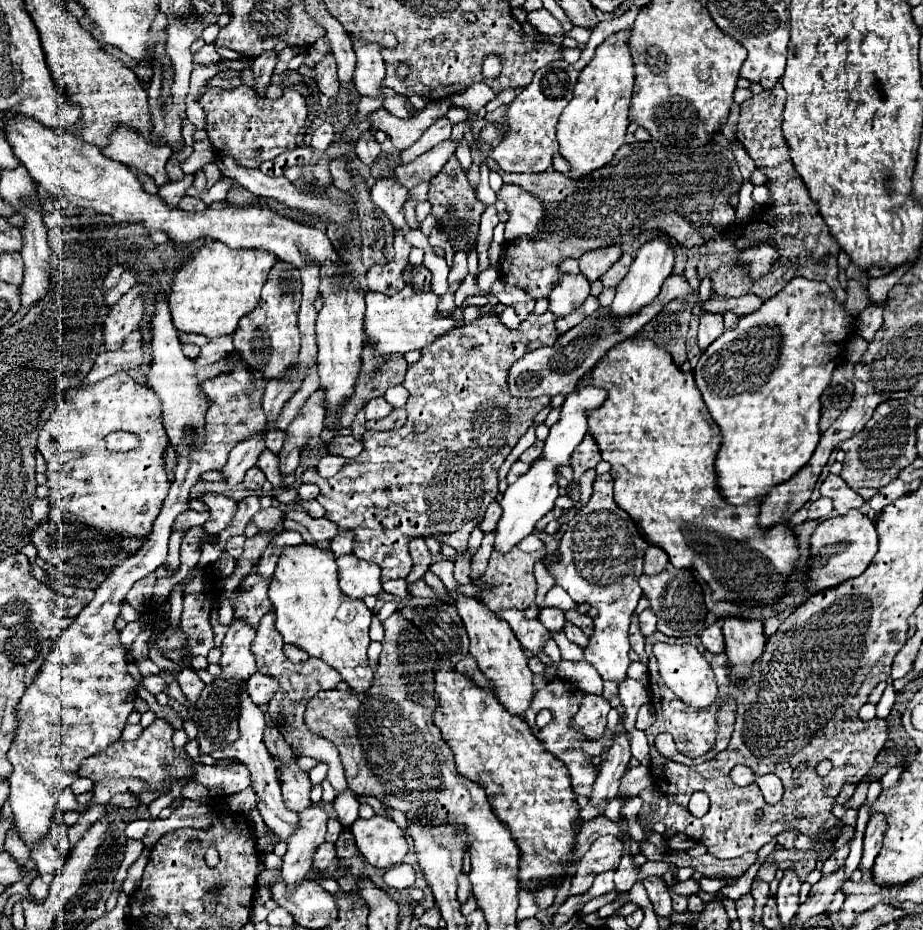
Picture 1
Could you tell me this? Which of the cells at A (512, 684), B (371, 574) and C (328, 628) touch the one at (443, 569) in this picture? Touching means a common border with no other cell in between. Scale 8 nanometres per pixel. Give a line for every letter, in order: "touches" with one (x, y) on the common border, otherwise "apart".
A: touches (469, 596)
B: apart
C: apart

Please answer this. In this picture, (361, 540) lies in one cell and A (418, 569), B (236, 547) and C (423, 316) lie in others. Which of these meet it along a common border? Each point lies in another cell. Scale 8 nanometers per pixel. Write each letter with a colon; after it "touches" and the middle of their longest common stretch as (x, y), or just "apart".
A: touches (410, 555)
B: apart
C: touches (440, 337)

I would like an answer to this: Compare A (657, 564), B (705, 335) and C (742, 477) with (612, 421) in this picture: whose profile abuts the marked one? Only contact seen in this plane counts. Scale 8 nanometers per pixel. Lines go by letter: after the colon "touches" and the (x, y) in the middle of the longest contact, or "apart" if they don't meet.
A: touches (661, 549)
B: apart
C: touches (716, 481)

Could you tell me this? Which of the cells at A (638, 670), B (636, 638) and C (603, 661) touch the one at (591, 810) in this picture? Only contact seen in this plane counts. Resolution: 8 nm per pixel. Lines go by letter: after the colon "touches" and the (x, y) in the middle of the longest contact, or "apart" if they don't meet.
A: apart
B: apart
C: apart

